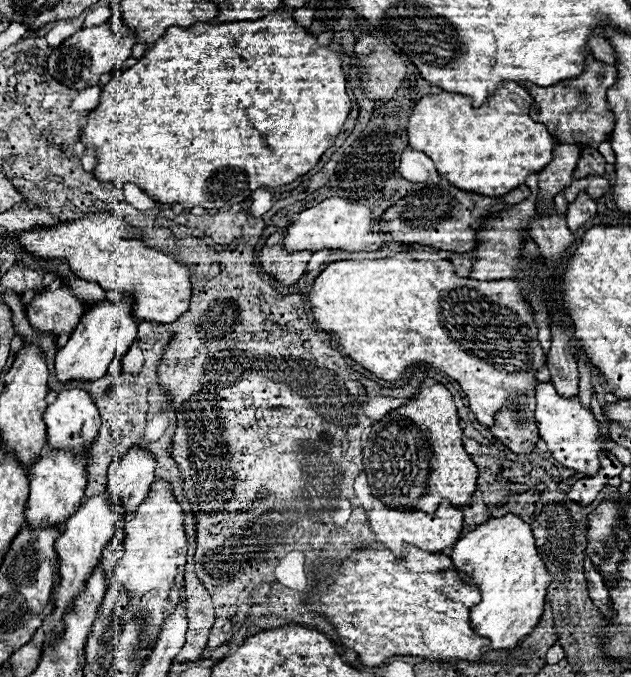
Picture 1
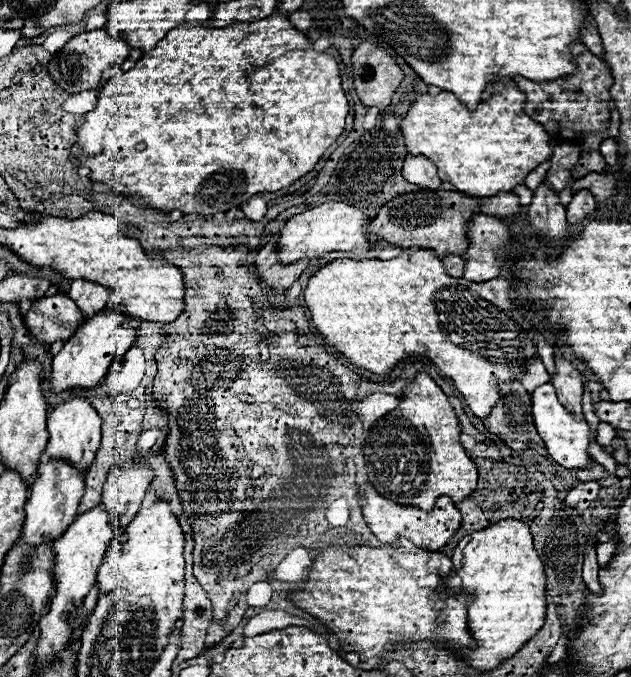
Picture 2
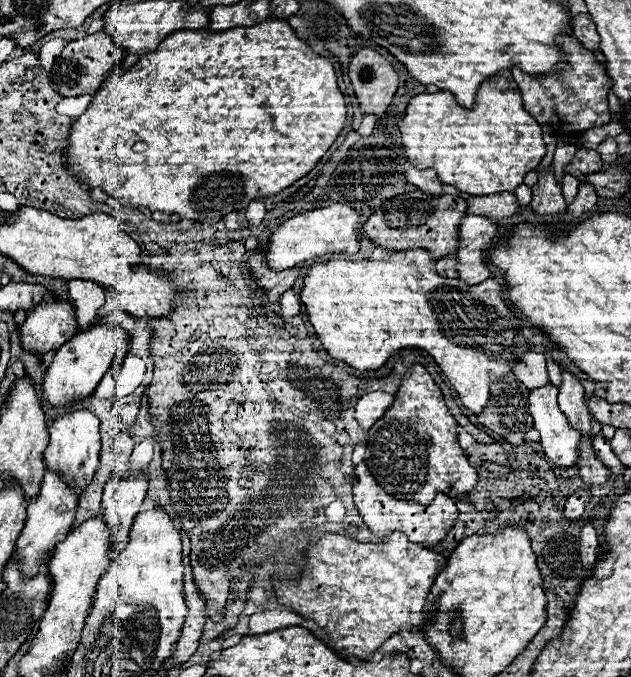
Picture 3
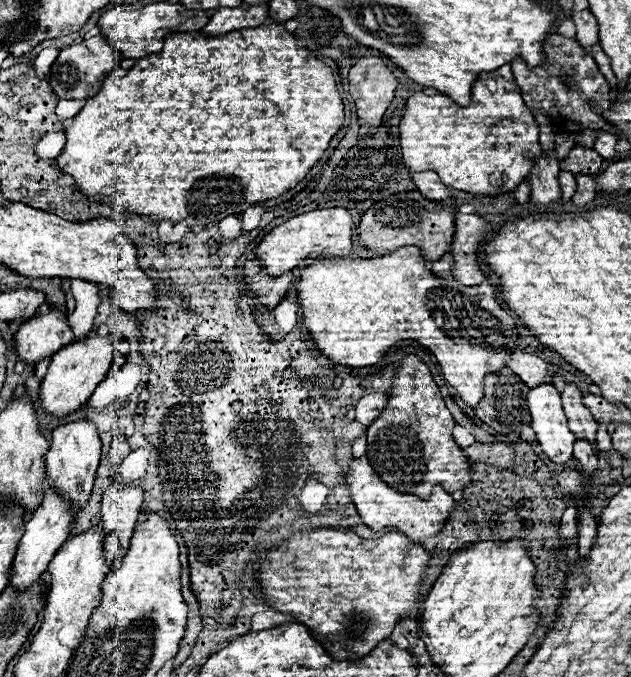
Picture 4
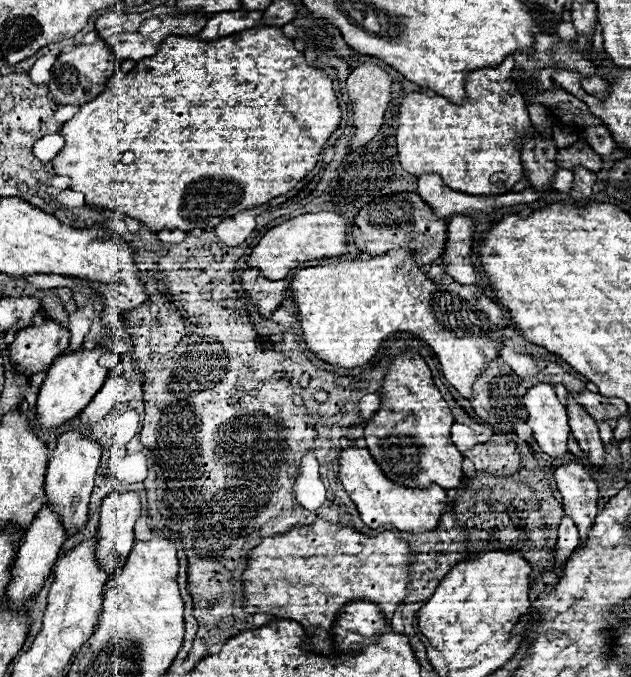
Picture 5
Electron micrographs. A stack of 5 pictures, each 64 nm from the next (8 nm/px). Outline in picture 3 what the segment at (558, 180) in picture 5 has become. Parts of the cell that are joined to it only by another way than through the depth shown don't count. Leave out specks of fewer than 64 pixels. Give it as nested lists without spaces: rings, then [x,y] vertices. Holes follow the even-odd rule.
[[[564,174],[562,176],[562,194],[564,194],[564,200],[568,204],[574,200],[578,186],[580,186],[580,180],[576,176],[572,176],[572,174]]]

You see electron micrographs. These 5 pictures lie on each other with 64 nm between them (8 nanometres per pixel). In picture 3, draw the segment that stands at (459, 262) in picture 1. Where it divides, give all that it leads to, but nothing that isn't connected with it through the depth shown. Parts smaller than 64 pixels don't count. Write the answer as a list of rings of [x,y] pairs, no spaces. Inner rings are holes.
[[[444,256],[444,258],[436,260],[436,270],[438,270],[442,276],[448,276],[448,278],[458,278],[456,264],[458,264],[458,260],[456,260],[454,256]]]

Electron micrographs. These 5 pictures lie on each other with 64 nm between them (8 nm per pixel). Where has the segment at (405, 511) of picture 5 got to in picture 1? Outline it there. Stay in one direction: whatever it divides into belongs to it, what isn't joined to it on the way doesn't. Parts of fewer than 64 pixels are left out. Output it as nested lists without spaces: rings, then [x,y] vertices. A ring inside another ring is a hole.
[[[372,498],[372,510],[366,512],[370,528],[376,532],[378,542],[382,542],[388,550],[400,554],[402,544],[412,544],[424,552],[438,554],[448,546],[454,546],[458,540],[458,534],[464,526],[462,512],[458,508],[452,508],[448,500],[442,500],[438,510],[434,514],[424,514],[424,512],[400,512],[396,508],[386,506],[382,500]]]

